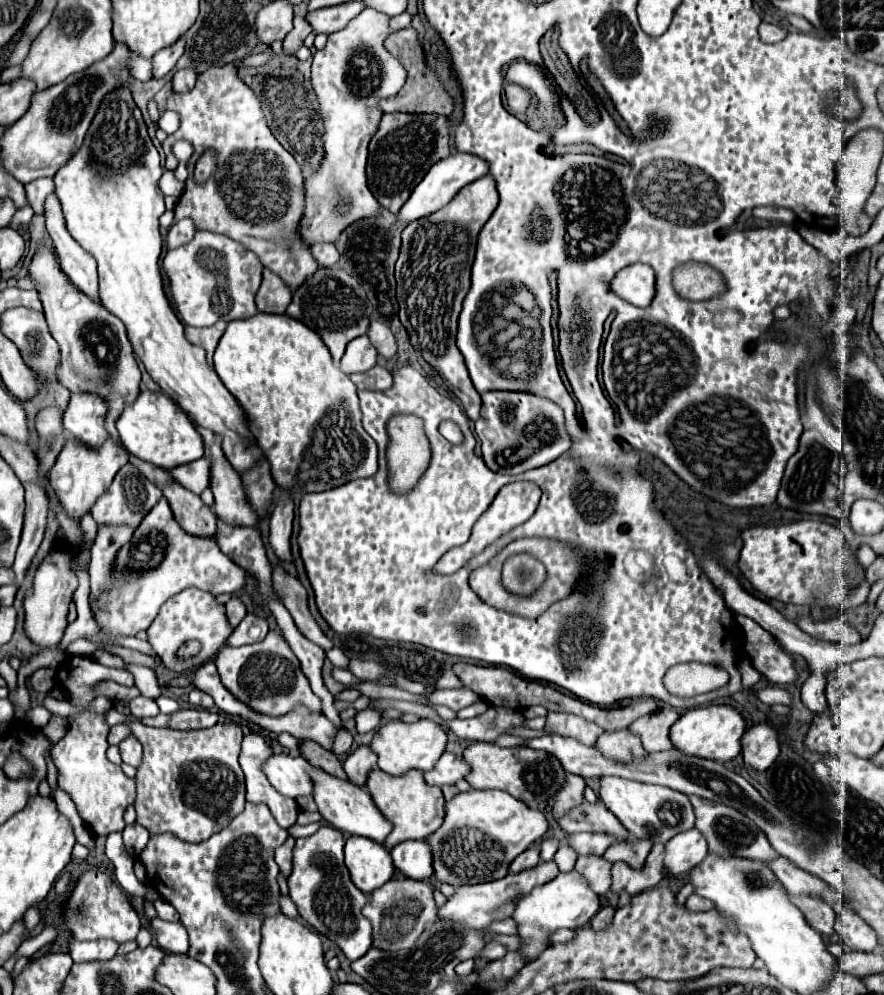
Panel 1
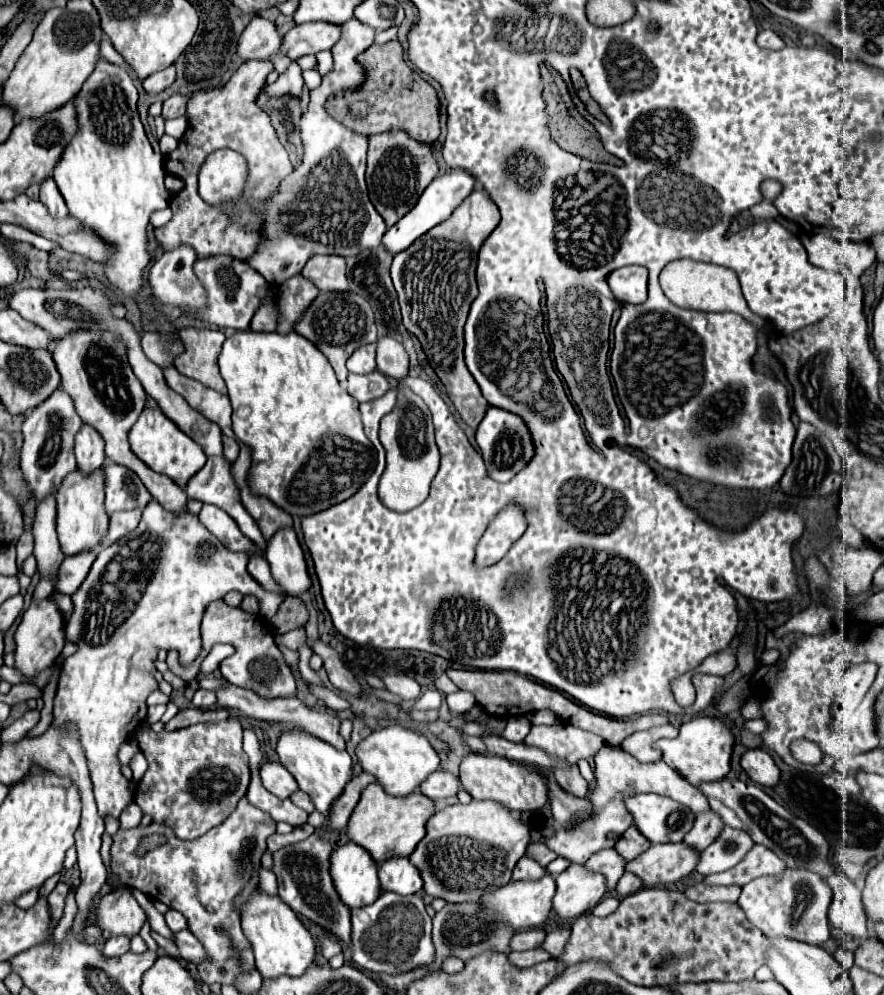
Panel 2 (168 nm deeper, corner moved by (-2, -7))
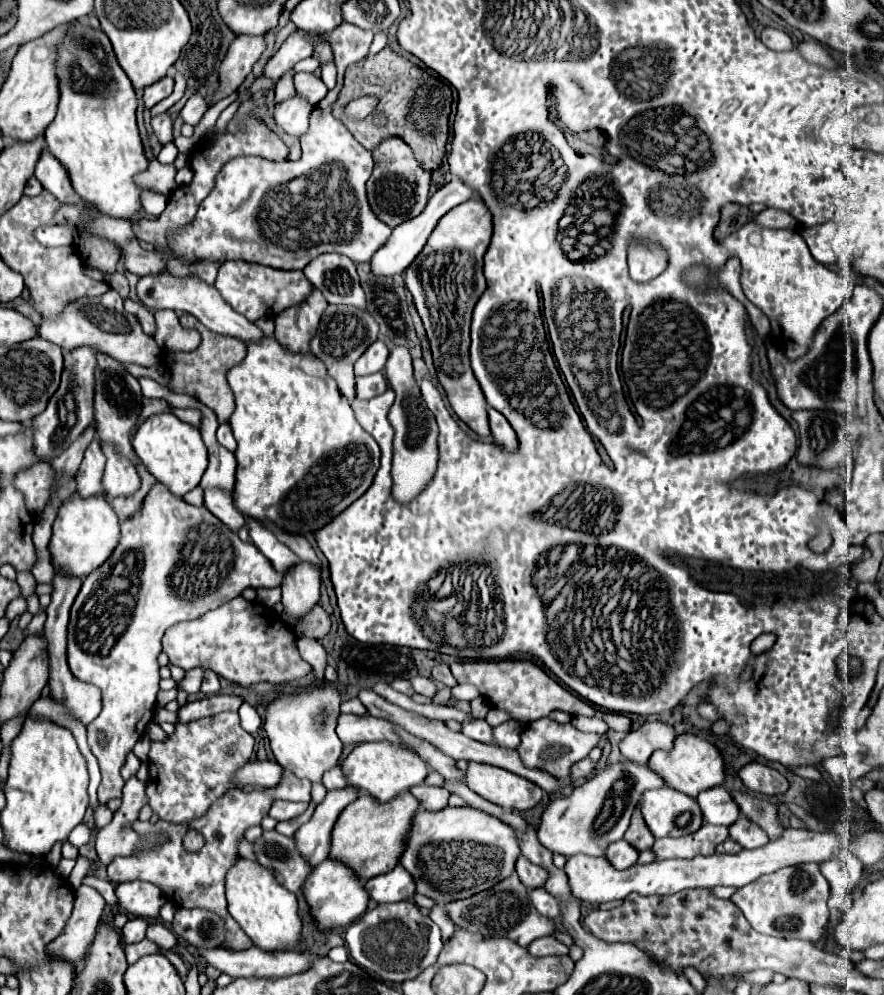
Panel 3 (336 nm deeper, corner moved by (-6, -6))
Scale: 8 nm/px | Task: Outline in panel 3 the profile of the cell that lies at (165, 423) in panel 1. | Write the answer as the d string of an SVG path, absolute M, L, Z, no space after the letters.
M172 412L154 414L144 420L132 440L132 446L146 470L174 496L184 496L186 492L196 488L208 468L208 452L200 438L200 432L194 426L178 420Z

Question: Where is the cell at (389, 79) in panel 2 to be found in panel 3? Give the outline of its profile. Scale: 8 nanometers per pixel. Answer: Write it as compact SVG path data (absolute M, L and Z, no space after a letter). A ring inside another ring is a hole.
M388 46L380 50L372 58L364 58L364 62L356 62L348 66L344 76L344 88L340 92L338 102L334 104L334 116L342 118L342 122L348 126L348 130L354 134L358 142L364 144L364 148L374 150L382 140L386 138L402 138L412 150L414 158L426 172L434 172L440 168L442 158L446 154L446 142L448 142L448 116L452 106L452 90L450 86L430 74L424 72L420 66L412 64L404 56L392 52ZM360 96L376 96L380 102L380 112L388 116L386 128L376 128L372 124L372 118L364 120L350 120L344 114L344 108L348 102L360 98Z

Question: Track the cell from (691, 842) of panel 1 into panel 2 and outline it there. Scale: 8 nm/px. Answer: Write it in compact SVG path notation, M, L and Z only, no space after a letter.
M714 811L700 813L696 817L696 823L690 829L690 833L686 833L684 843L690 845L694 851L702 853L714 841L714 837L718 837L722 827L724 827L724 823L722 823L722 819Z

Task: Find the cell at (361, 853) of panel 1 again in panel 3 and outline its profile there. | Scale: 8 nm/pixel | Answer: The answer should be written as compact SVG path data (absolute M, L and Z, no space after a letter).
M324 860L322 864L318 864L306 878L306 886L302 886L302 892L310 906L310 914L316 922L318 932L330 932L332 928L352 924L354 920L358 920L358 916L362 916L362 912L366 912L370 902L364 890L364 880L358 880L346 864L336 860Z

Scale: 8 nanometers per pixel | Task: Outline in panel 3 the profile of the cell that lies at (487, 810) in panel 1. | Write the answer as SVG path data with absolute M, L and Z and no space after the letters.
M446 806L438 812L418 808L400 864L414 878L418 894L432 898L434 902L448 904L470 898L508 878L514 872L518 856L520 848L512 826L476 808Z

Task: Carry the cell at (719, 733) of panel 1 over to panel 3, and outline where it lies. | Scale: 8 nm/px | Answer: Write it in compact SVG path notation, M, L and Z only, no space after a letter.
M682 734L674 740L674 748L670 752L658 750L650 756L648 768L652 772L658 772L658 776L664 776L666 786L684 792L692 798L696 798L702 790L720 786L724 782L724 760L720 752L706 740L694 736L694 734Z

